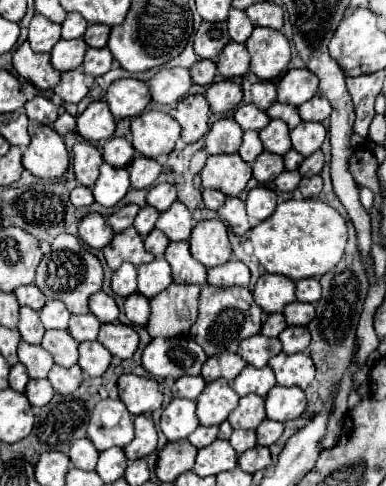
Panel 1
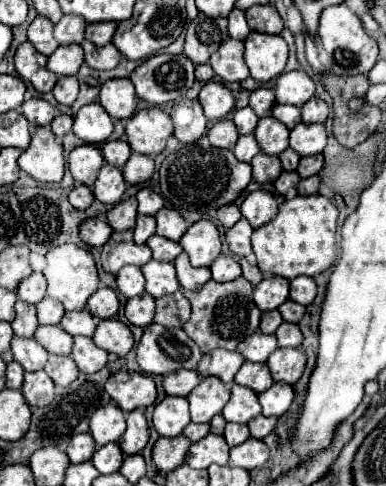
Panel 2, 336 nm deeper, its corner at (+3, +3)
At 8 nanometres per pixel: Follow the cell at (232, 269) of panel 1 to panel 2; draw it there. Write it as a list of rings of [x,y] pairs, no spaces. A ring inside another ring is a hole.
[[[221,255],[213,261],[211,265],[211,271],[213,271],[213,279],[219,281],[219,283],[225,283],[225,281],[233,281],[237,277],[241,277],[241,265],[229,257],[229,255]]]

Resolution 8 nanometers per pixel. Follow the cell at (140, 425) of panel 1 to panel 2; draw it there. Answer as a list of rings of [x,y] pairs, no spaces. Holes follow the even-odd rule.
[[[135,409],[127,415],[127,431],[119,439],[119,447],[123,449],[125,455],[139,453],[149,441],[149,427],[143,411]]]

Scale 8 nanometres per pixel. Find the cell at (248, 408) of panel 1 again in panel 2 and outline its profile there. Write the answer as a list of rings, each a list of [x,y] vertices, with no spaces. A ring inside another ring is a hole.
[[[231,385],[231,399],[227,401],[223,409],[223,417],[233,423],[249,423],[249,419],[257,417],[261,413],[261,405],[257,401],[257,395],[249,387]]]

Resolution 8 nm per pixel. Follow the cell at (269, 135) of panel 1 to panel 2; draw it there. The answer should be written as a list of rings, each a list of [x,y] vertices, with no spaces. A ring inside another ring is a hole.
[[[275,117],[259,119],[255,137],[257,137],[257,143],[261,145],[263,153],[267,153],[267,155],[279,155],[289,147],[289,143],[287,143],[289,129]]]

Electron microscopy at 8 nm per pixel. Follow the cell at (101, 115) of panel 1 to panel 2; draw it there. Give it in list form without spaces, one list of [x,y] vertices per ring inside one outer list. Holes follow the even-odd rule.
[[[99,103],[85,105],[75,115],[73,133],[81,141],[85,141],[85,143],[101,143],[101,141],[107,141],[109,135],[113,133],[113,119],[109,117],[109,113]]]

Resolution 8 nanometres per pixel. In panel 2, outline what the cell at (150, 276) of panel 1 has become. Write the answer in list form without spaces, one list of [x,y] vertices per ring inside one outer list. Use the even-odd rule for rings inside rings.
[[[151,259],[147,265],[141,267],[143,275],[145,275],[145,291],[149,295],[153,295],[155,299],[157,297],[163,297],[163,295],[157,295],[157,293],[175,293],[179,289],[179,281],[175,277],[175,267],[173,263],[163,263],[163,261],[155,261]]]

